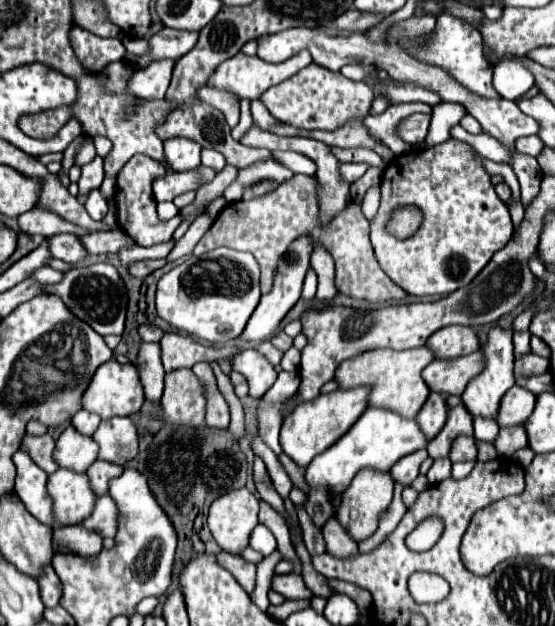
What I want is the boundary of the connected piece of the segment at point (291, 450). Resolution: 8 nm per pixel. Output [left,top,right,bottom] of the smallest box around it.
[280,387,368,467]

